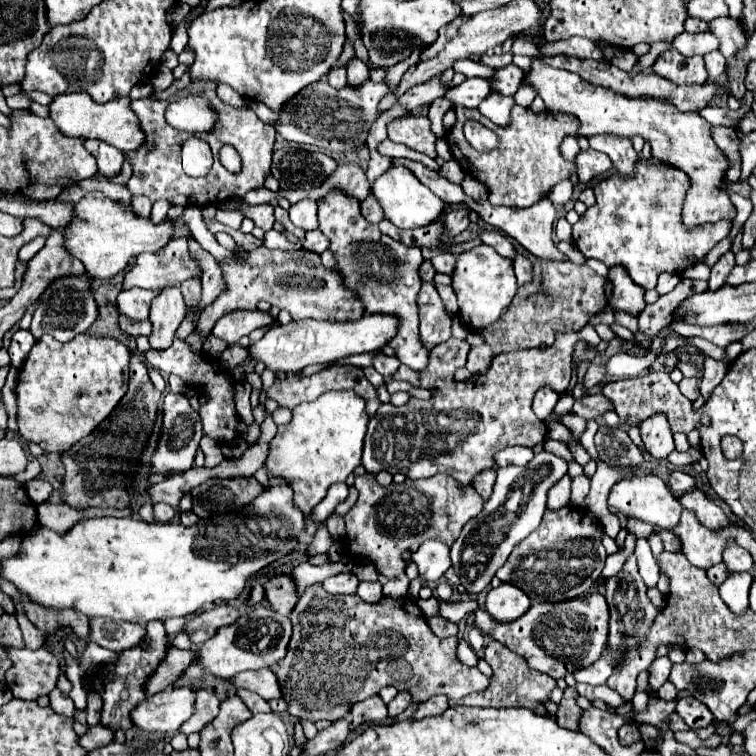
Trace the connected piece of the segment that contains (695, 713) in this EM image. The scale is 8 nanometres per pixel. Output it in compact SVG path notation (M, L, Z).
M683 698L677 702L677 714L687 722L689 728L697 730L697 728L705 728L713 722L713 716L711 716L711 710L695 700L695 698Z

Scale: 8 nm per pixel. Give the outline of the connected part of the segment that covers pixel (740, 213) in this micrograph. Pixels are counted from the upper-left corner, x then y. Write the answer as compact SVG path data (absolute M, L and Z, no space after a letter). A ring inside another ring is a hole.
M731 196L731 202L733 202L733 204L735 204L735 208L737 208L737 216L735 216L735 220L732 221L733 226L729 234L729 236L734 239L737 234L741 232L741 228L743 228L743 224L745 224L745 220L749 218L753 204L751 204L751 200L749 200L749 198L743 198L743 196Z

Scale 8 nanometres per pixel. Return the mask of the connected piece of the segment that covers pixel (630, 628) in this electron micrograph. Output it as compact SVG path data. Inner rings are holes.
M633 554L627 558L623 570L617 576L609 578L605 582L605 586L607 586L605 598L607 598L607 604L609 604L609 612L611 612L607 648L609 648L609 652L615 652L619 662L623 662L623 660L627 660L629 652L637 650L645 642L647 632L651 630L651 626L655 622L655 616L659 614L659 608L647 598L647 586L639 576L637 562L635 562Z

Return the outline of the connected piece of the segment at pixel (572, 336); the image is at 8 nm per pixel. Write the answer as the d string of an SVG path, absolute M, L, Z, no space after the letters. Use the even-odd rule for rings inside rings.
M585 326L579 332L559 332L555 334L555 342L553 346L549 346L547 350L537 350L537 348L529 348L529 350L513 350L513 352L503 352L499 356L493 358L489 370L485 374L474 375L465 382L455 382L453 380L453 372L461 366L465 366L467 360L467 352L469 352L469 344L465 340L457 340L451 338L443 344L437 344L431 350L431 360L429 366L423 372L411 372L411 368L401 366L399 372L395 372L397 380L407 380L411 384L421 384L421 388L439 388L439 392L435 396L431 396L429 402L409 402L405 406L381 406L379 412L369 420L369 430L365 436L365 446L363 446L363 466L367 472L379 472L379 470L389 470L393 472L401 472L407 478L431 478L437 472L439 474L447 474L451 478L455 478L461 486L469 486L471 480L483 472L493 468L493 454L499 452L499 448L505 446L529 446L533 448L535 444L539 444L541 440L545 440L547 436L547 426L545 422L541 422L535 414L533 414L533 396L539 388L543 386L553 386L555 390L565 390L569 386L571 380L571 356L575 350L575 344L579 340L587 340L593 346L597 346L601 342L599 334L595 332L595 328ZM435 412L437 416L437 424L441 430L441 436L447 440L447 444L435 444Z

